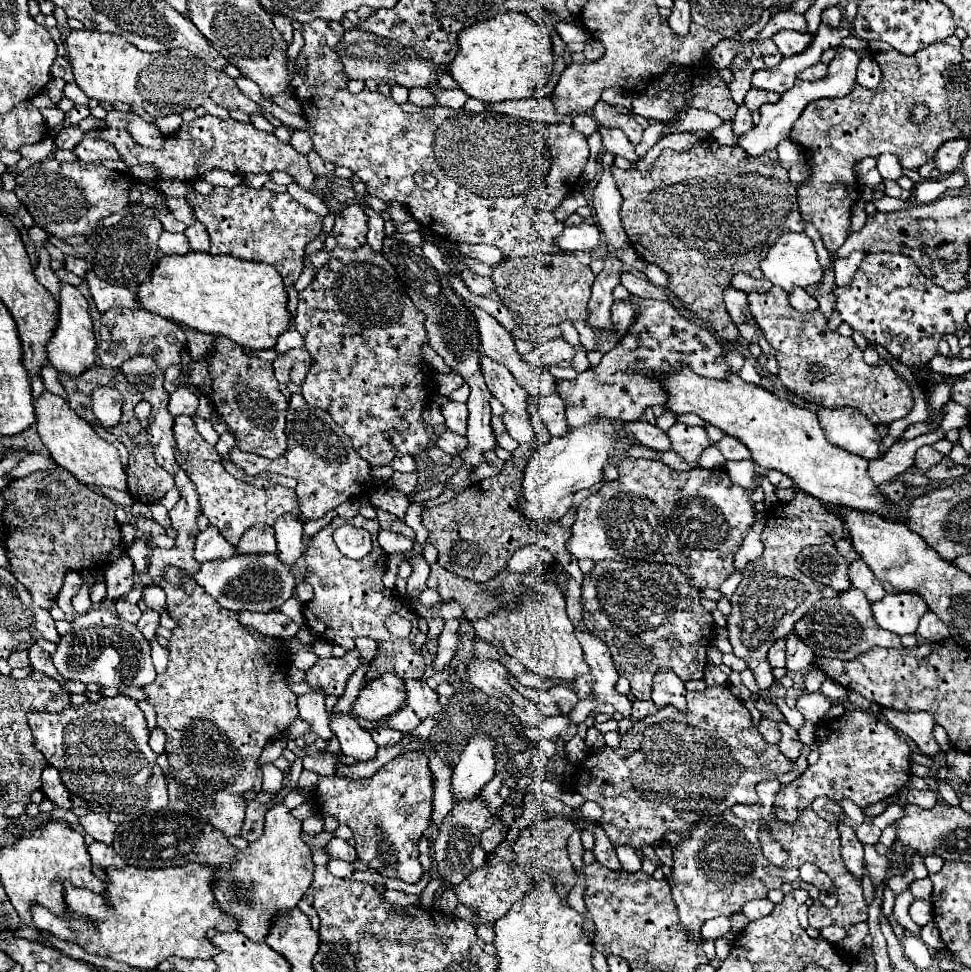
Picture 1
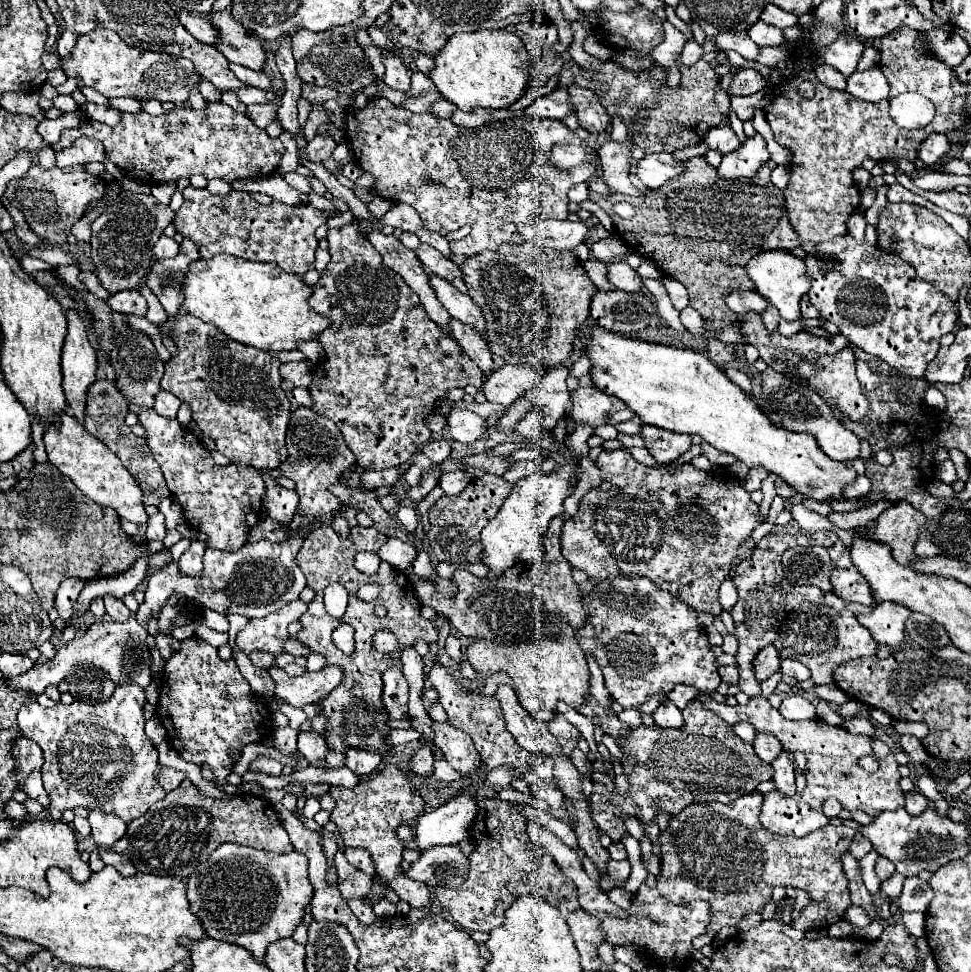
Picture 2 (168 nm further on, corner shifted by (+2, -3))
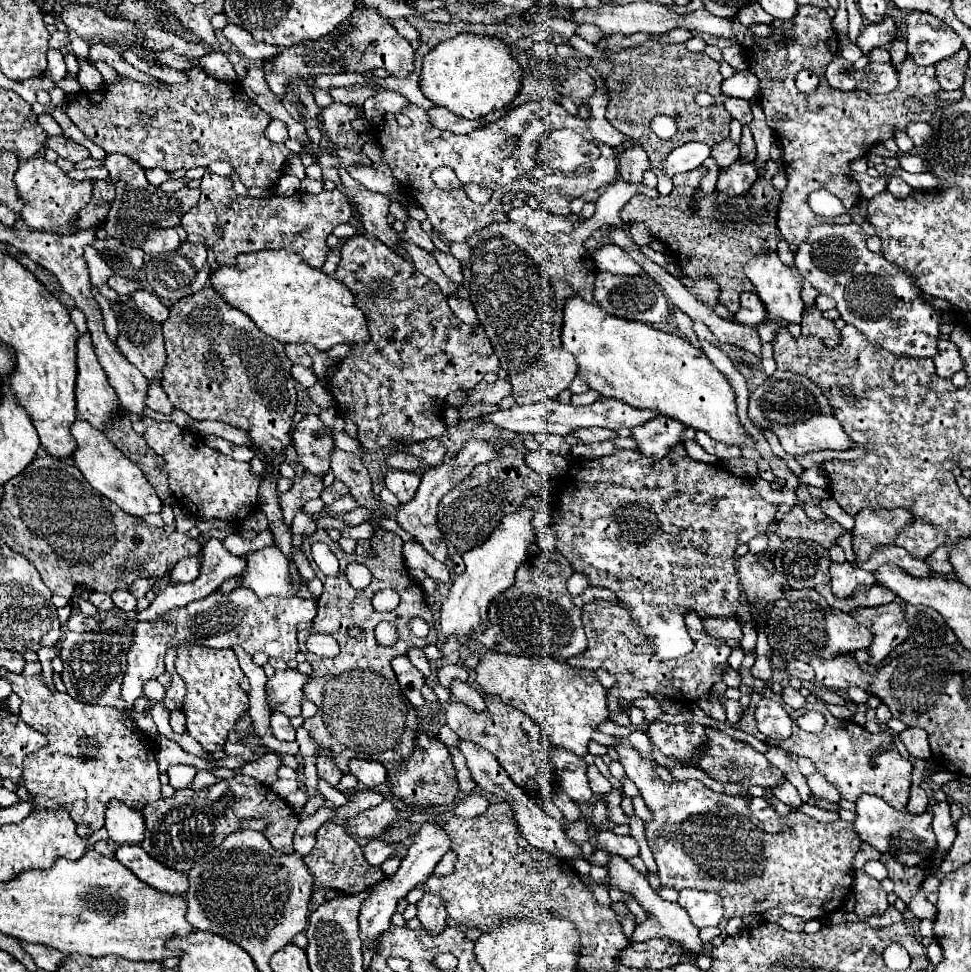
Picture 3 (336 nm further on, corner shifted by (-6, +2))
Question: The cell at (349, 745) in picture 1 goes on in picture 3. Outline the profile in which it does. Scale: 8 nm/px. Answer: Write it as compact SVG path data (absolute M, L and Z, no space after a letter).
M353 759L353 761L349 761L349 769L369 789L375 789L375 787L379 787L381 783L387 781L385 767L383 767L383 763L377 763L377 761Z

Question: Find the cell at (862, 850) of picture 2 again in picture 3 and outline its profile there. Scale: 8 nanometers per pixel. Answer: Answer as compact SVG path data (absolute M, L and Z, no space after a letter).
M861 845L859 847L859 851L857 851L857 855L855 855L855 867L859 869L859 867L863 867L865 865L865 861L869 861L869 859L879 859L881 857L881 853L877 851L877 849L873 849L873 847L869 847L869 845Z

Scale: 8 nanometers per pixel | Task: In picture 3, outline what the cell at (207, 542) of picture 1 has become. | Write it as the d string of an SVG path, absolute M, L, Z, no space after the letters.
M197 553L195 557L181 559L171 569L171 581L173 583L189 583L189 581L195 581L199 571L201 571L201 553Z

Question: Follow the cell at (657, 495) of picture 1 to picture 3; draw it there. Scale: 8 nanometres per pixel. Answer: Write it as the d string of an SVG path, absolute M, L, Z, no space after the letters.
M681 443L675 445L659 463L649 461L649 457L645 457L637 449L619 449L613 455L607 455L607 457L581 461L577 473L575 475L571 473L563 481L563 489L561 489L561 495L559 495L559 507L563 511L563 517L553 523L553 529L557 533L557 549L559 549L559 553L563 553L563 557L571 563L571 567L577 573L585 573L589 577L591 585L611 589L617 595L617 599L627 605L627 609L631 611L637 625L643 627L643 633L647 633L649 639L653 637L655 655L659 659L675 659L675 657L687 655L693 649L693 641L689 639L689 635L685 631L685 623L683 623L683 615L687 611L693 609L695 613L699 613L699 617L735 617L741 611L743 597L741 597L741 589L739 589L739 581L737 581L735 549L741 543L747 543L753 537L763 535L767 531L767 527L771 525L771 521L775 519L775 513L777 513L777 507L769 505L759 495L759 491L753 487L749 477L737 477L737 475L731 475L729 471L721 469L719 465L707 465L707 463L691 459Z

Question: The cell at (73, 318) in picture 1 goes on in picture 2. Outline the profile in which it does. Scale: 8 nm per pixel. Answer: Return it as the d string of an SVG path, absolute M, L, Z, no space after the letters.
M75 310L67 312L69 332L63 346L63 390L71 408L71 414L83 422L87 390L95 382L97 374L97 350L87 338L85 324Z

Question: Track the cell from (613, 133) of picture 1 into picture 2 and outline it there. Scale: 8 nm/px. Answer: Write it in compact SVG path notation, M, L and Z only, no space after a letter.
M667 152L647 154L637 162L637 176L651 190L663 186L667 180L679 176L681 172L685 172L685 160L679 160Z

